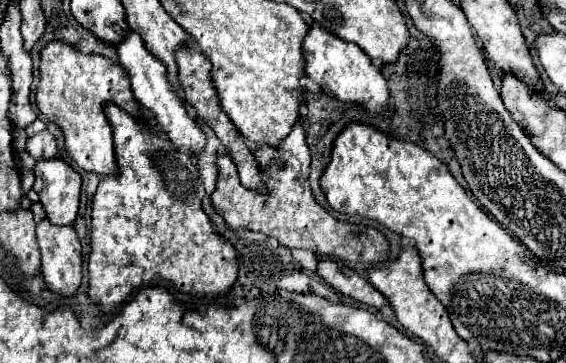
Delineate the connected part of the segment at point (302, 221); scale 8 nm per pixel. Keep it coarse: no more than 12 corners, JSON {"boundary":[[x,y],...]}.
{"boundary":[[303,123],[255,151],[267,195],[217,155],[211,195],[229,229],[351,263],[385,263],[389,241],[345,227],[311,195]]}

